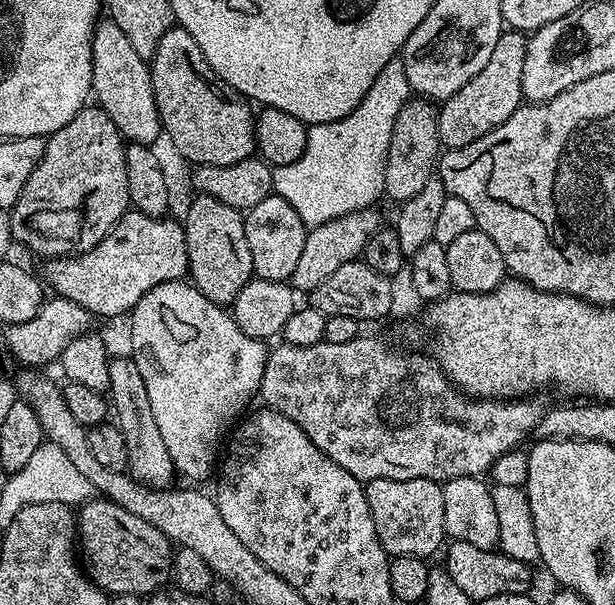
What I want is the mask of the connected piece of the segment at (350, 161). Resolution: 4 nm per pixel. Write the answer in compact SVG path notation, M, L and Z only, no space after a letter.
M401 58L390 60L388 66L376 74L376 82L368 86L368 94L364 94L360 106L356 106L352 114L336 122L311 124L307 127L308 142L304 146L304 154L300 154L300 158L288 166L273 169L273 195L284 198L284 202L288 202L310 228L332 222L359 208L377 205L377 200L384 196L384 166L388 158L388 146L392 142L392 126L396 126L396 114L400 114L411 96L408 74L404 74L404 62Z

